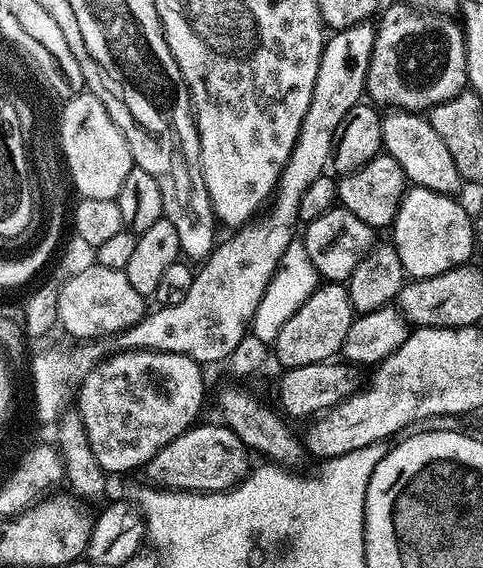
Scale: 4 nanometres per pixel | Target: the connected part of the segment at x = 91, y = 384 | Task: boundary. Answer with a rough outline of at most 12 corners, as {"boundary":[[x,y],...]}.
{"boundary":[[109,357],[78,387],[109,475],[139,471],[197,425],[201,363]]}

